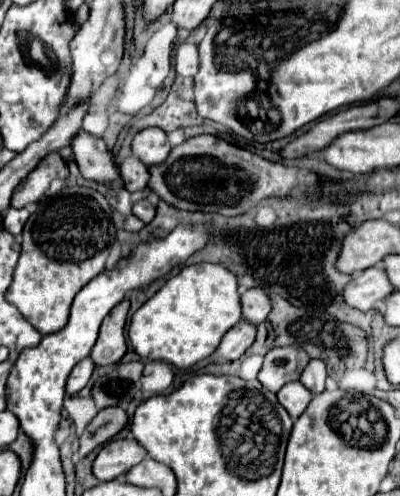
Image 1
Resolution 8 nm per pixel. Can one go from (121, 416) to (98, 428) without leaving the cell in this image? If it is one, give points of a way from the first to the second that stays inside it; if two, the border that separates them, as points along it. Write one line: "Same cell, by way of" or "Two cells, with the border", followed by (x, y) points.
Same cell, by way of (104, 432)

